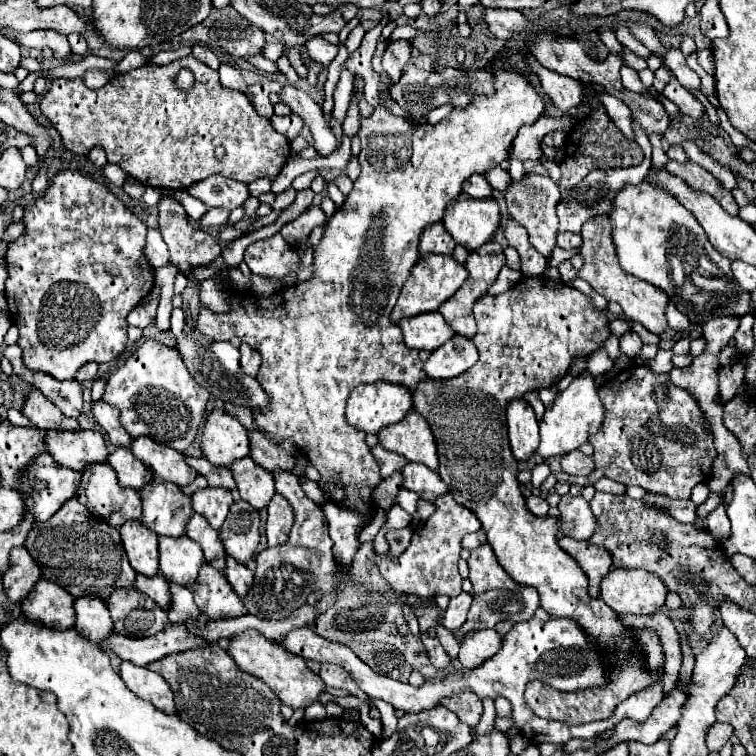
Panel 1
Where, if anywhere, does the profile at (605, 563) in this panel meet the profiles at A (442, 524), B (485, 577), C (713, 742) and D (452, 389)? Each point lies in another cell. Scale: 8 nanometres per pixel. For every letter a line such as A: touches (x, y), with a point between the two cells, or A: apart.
A: apart
B: apart
C: apart
D: touches (579, 566)

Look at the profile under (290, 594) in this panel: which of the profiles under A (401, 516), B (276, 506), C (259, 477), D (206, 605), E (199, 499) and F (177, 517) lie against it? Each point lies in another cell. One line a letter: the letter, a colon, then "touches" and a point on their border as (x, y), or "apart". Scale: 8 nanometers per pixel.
A: apart
B: touches (292, 519)
C: touches (274, 482)
D: touches (244, 606)
E: apart
F: apart

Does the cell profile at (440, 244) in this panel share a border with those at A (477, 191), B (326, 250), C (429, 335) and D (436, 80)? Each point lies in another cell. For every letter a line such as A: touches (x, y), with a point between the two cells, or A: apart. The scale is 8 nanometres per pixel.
A: apart
B: touches (421, 235)
C: apart
D: apart

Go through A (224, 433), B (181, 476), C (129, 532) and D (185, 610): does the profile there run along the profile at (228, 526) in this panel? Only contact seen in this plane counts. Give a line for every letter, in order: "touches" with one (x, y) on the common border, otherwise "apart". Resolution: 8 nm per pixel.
A: apart
B: apart
C: apart
D: apart

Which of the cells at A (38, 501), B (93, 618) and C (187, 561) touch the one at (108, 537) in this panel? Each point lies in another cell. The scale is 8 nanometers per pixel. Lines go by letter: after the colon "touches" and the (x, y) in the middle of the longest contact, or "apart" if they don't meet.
A: touches (55, 511)
B: touches (91, 595)
C: apart

